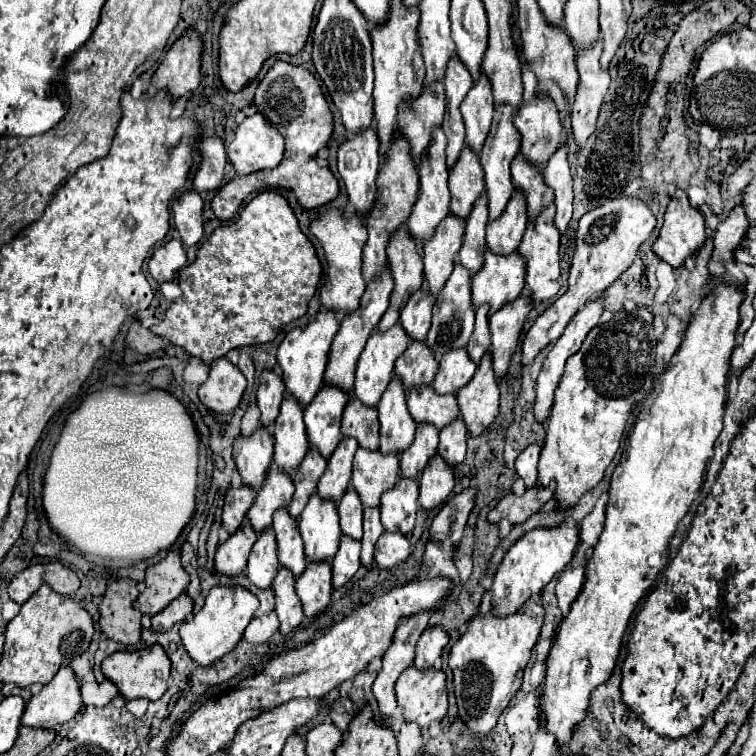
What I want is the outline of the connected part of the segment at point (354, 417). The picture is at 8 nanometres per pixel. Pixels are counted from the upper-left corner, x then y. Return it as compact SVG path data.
M351 397L347 409L343 411L341 435L353 437L363 449L379 449L379 419L373 407L365 407L359 399Z

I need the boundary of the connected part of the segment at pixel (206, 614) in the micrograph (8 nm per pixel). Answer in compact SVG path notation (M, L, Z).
M213 587L205 599L205 605L199 613L193 615L191 621L185 621L181 625L181 639L183 645L193 661L197 661L201 667L209 667L215 661L219 661L223 655L235 649L235 645L241 641L245 627L255 617L255 611L259 609L259 601L253 593L249 593L243 587Z

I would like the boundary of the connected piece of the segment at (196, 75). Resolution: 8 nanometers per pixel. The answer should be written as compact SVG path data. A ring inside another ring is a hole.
M187 29L165 53L153 75L153 85L169 87L175 99L195 91L201 81L201 53L203 37L195 29Z

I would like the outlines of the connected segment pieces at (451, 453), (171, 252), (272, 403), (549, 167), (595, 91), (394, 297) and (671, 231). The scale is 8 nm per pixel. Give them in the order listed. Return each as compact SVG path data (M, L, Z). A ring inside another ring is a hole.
M461 419L453 421L439 433L439 455L445 459L447 465L457 467L465 459L465 443L467 443L467 429Z
M171 239L169 243L157 247L149 259L149 273L157 283L175 281L181 267L185 267L187 255L185 247L179 239Z
M263 371L261 385L257 389L257 405L261 409L261 427L275 423L283 403L283 381L275 371Z
M563 143L561 149L557 149L557 153L549 159L543 169L543 177L547 187L555 193L555 227L559 233L567 233L573 213L573 179L567 163L567 143Z
M597 41L591 51L581 51L577 53L577 69L579 69L579 93L573 101L573 113L571 113L571 125L573 125L573 139L579 147L585 147L589 135L595 131L597 127L597 117L599 117L599 111L601 111L601 105L603 105L603 99L607 95L607 89L609 89L609 73L601 69L599 65L599 57L601 57L601 51L603 51L603 45L601 41Z
M405 227L399 229L399 233L395 233L395 241L391 241L387 257L391 261L391 275L395 281L395 289L389 299L389 309L385 311L385 315L377 325L381 333L391 329L399 321L401 309L405 307L407 299L423 285L423 259L417 249L417 243L409 237Z
M677 189L669 201L661 235L653 243L653 253L673 269L679 269L685 259L699 253L705 241L707 235L703 215L689 205L687 193Z

